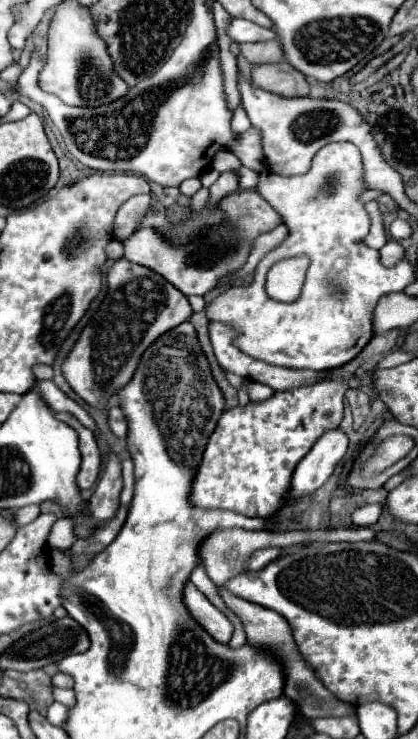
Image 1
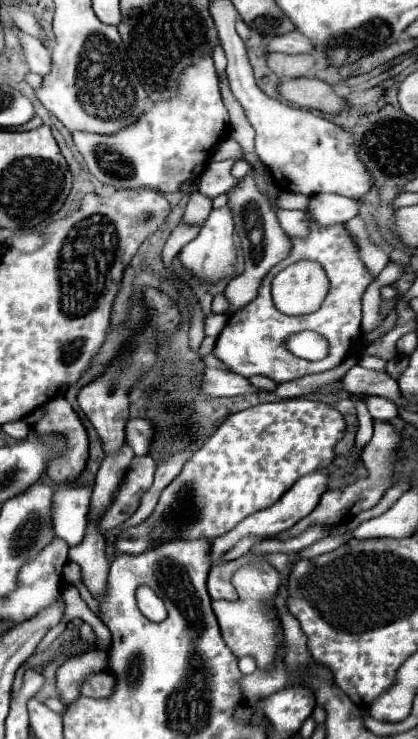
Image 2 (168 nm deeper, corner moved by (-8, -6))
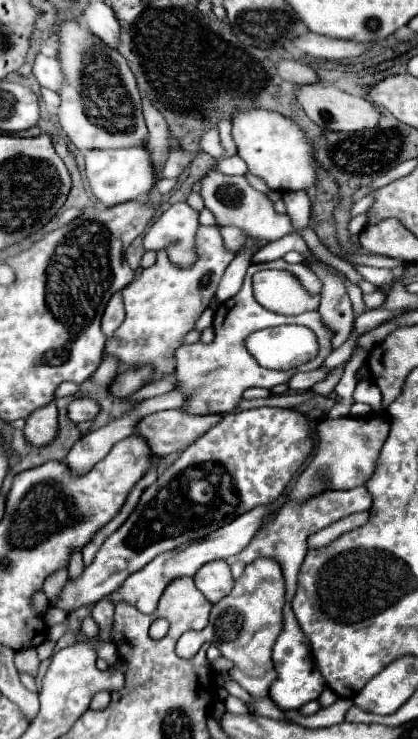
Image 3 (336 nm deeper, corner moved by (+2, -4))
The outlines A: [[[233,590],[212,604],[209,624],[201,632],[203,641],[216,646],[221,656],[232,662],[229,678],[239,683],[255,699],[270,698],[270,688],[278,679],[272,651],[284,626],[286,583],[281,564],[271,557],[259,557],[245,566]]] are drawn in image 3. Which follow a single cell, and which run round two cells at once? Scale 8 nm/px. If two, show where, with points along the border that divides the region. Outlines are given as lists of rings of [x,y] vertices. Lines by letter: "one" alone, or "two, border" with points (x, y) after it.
A: one

